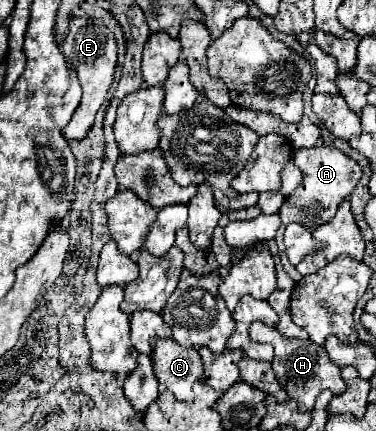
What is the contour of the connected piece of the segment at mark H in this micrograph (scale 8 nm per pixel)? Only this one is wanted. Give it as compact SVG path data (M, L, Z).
M254 321L250 325L250 337L252 337L252 341L264 341L264 343L270 343L274 347L274 359L272 359L274 373L276 373L278 381L282 383L282 387L286 389L288 397L298 399L300 407L304 411L310 411L314 407L318 395L326 389L334 391L336 395L346 391L346 381L340 375L340 367L330 361L324 347L318 347L312 341L302 341L296 337L284 337L278 333L276 327L268 327L262 321Z

